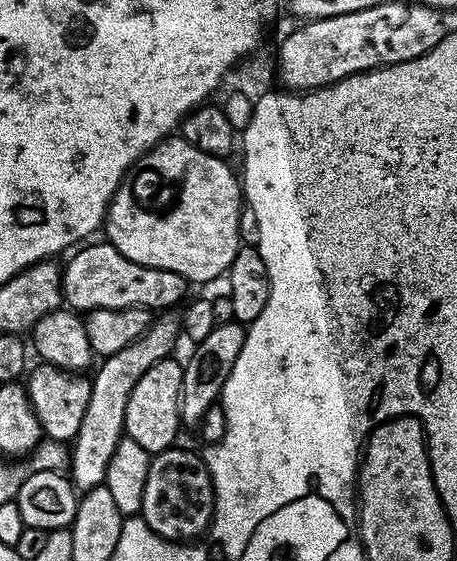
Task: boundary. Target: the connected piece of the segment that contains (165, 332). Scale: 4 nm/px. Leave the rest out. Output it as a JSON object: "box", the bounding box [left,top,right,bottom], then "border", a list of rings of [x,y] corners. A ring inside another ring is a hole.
{"box":[69,314,181,491],"border":[[[175,314],[156,315],[142,336],[125,346],[124,350],[104,357],[95,376],[92,375],[89,406],[86,407],[81,427],[69,452],[69,478],[78,491],[98,488],[106,481],[113,451],[125,432],[125,407],[128,405],[129,395],[141,375],[145,374],[145,370],[149,370],[149,366],[172,355],[174,344],[181,333],[180,317],[171,315]]]}

